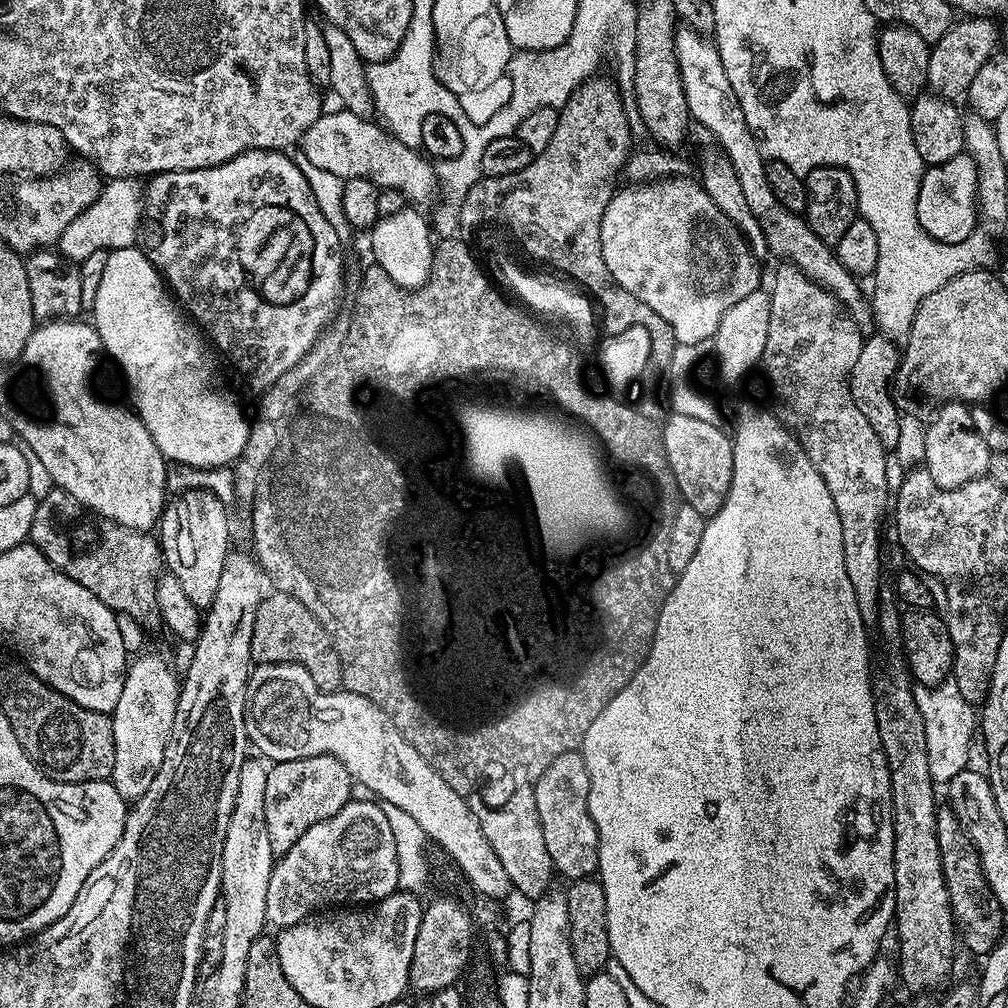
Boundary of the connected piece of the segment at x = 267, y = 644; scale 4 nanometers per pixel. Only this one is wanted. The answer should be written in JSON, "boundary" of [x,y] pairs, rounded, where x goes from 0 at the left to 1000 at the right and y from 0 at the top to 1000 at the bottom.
{"boundary":[[[275,586],[269,590],[259,594],[252,613],[251,656],[258,661],[295,659],[304,665],[304,669],[308,669],[308,673],[312,673],[312,681],[315,681],[318,687],[334,686],[339,680],[337,651],[315,613],[312,613],[312,609],[308,609],[308,605],[304,605],[296,593],[288,593],[283,587]]]}

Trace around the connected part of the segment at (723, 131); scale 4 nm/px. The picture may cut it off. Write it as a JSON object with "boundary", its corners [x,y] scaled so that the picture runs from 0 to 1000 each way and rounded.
{"boundary":[[[682,26],[672,27],[667,38],[684,116],[689,122],[691,119],[692,122],[699,123],[711,139],[707,140],[724,157],[728,171],[732,173],[732,185],[736,185],[736,192],[740,195],[740,204],[758,230],[760,246],[770,254],[778,254],[774,256],[781,256],[788,265],[796,268],[796,272],[800,272],[809,282],[818,286],[828,298],[833,299],[838,310],[852,323],[854,330],[864,330],[867,325],[865,303],[859,290],[853,287],[854,279],[843,268],[839,268],[839,264],[835,264],[826,243],[812,236],[812,232],[808,232],[797,213],[780,208],[780,204],[776,204],[772,196],[768,196],[764,181],[760,177],[759,156],[755,155],[750,136],[740,125],[734,102],[730,100],[730,94],[724,85],[724,77],[720,77],[720,69],[716,69],[716,60],[709,43],[702,41],[701,44],[698,40],[701,39],[695,33]]]}

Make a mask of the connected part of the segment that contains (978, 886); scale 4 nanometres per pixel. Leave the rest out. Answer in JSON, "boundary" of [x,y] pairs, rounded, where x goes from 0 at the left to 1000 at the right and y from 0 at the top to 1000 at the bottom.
{"boundary":[[[938,800],[930,805],[929,830],[933,840],[937,874],[944,896],[944,912],[948,915],[951,936],[955,939],[957,937],[969,950],[975,950],[980,947],[982,942],[986,942],[992,930],[997,928],[997,902],[993,901],[990,891],[982,883],[972,858],[972,848],[968,846],[964,832],[956,824],[943,801]]]}

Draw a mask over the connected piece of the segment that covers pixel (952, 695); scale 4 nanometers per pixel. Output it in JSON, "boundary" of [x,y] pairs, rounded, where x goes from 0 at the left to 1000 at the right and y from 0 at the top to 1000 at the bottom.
{"boundary":[[[938,677],[928,682],[908,680],[906,688],[919,723],[920,755],[928,779],[938,780],[946,770],[961,761],[962,736],[966,726],[967,701],[950,688],[947,680]]]}

